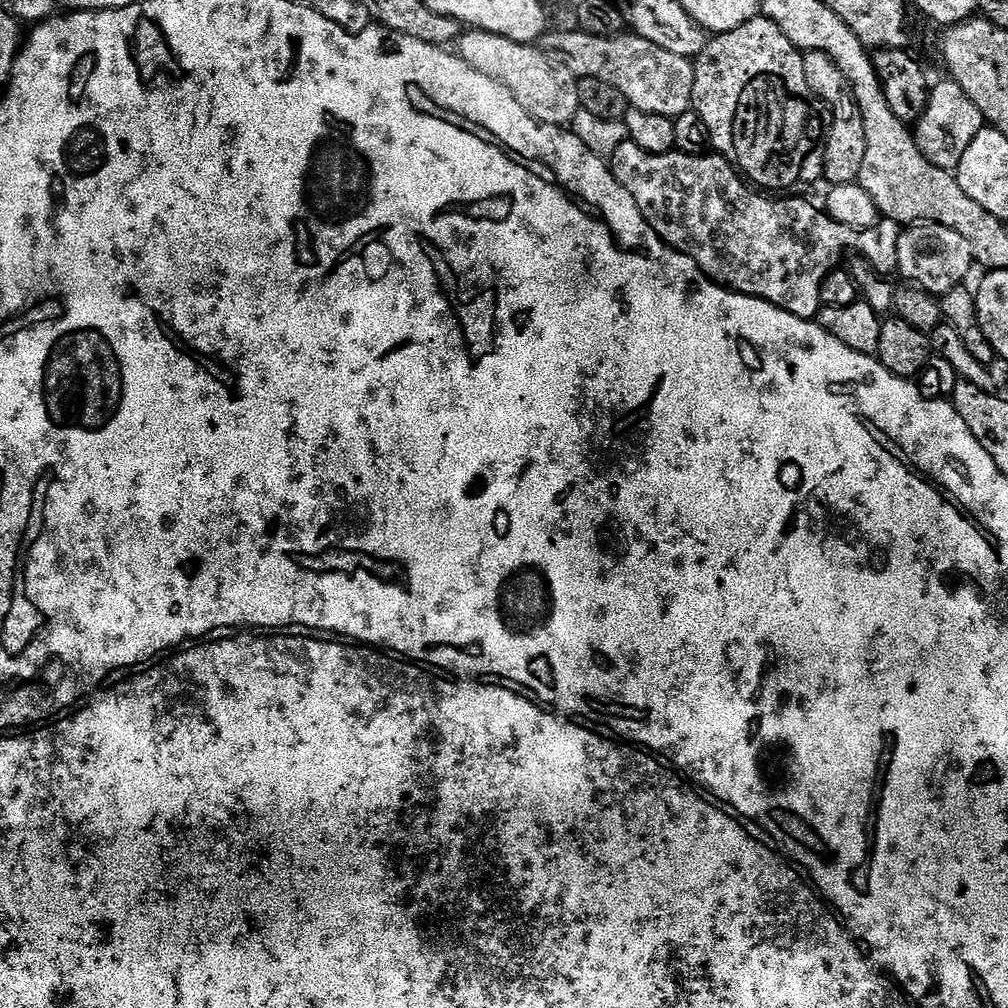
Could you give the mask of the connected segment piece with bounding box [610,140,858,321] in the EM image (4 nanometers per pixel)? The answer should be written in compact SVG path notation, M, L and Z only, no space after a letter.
M627 140L626 142L622 142L622 146L618 146L618 150L614 150L614 154L610 157L610 167L616 181L632 195L634 202L638 206L638 210L642 210L642 218L646 218L648 225L650 225L671 248L690 257L702 270L704 276L707 276L709 280L713 280L713 282L719 284L722 288L731 288L734 292L741 292L743 296L753 296L759 300L770 302L774 306L778 306L782 310L794 314L800 320L815 321L817 317L819 317L822 307L820 303L822 282L831 272L837 271L837 269L841 267L846 253L849 250L855 250L858 246L858 231L842 226L838 222L834 222L829 218L827 211L820 209L819 212L808 200L773 198L771 195L749 186L742 179L741 173L737 171L734 165L719 154L691 156L685 152L677 152L675 150L667 152L666 154L650 154L649 152L644 152L642 146L638 146L633 140Z

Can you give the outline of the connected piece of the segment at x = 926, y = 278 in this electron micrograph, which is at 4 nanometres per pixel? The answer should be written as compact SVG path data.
M921 222L901 231L896 266L899 275L902 274L908 279L905 281L939 298L963 281L960 279L974 268L974 261L970 242L966 242L966 238L958 234L958 230L950 230L941 224Z

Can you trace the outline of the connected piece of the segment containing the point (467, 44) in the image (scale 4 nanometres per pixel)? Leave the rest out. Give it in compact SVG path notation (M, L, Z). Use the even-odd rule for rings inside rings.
M464 30L458 41L458 54L467 64L474 66L474 70L502 82L502 86L518 98L518 106L542 124L571 125L572 119L582 110L578 102L578 78L543 47L510 42L510 38L489 32Z

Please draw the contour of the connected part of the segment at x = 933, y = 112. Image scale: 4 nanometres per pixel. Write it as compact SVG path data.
M944 78L941 84L933 83L928 93L926 110L920 113L920 119L914 125L914 135L918 150L930 163L939 168L955 170L962 162L970 142L986 127L983 114L966 98L966 90L958 86L951 78Z

